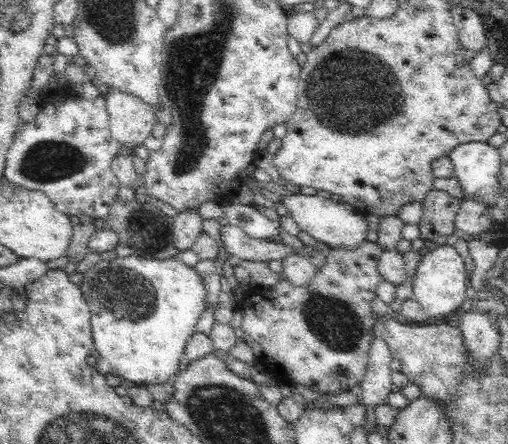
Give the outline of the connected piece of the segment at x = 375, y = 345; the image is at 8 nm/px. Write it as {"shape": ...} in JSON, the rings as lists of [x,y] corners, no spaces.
{"shape":[[[376,333],[371,336],[368,356],[366,376],[357,388],[361,395],[360,404],[375,408],[387,403],[389,394],[394,390],[390,369],[393,358],[388,343]]]}

